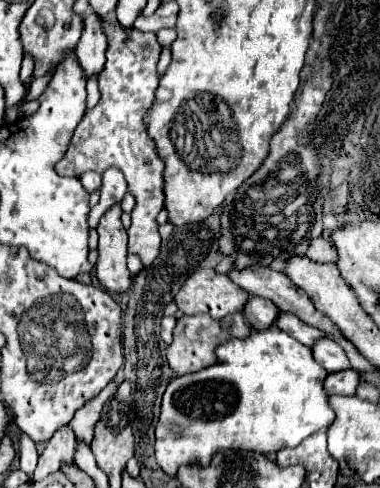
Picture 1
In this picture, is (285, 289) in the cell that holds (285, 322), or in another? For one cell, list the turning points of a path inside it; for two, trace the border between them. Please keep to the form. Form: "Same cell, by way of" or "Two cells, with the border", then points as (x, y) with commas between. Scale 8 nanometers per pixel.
Two cells, with the border (281, 312), (293, 313), (294, 315), (297, 315), (302, 321), (308, 322), (308, 325), (313, 325), (316, 326), (318, 329), (325, 330), (327, 336)

